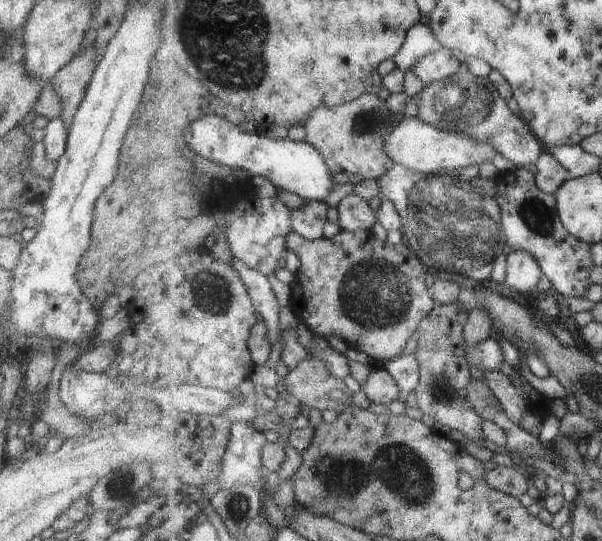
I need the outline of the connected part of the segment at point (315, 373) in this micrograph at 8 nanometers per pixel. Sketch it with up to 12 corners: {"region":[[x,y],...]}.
{"region":[[319,357],[289,375],[290,395],[341,414],[354,393]]}

